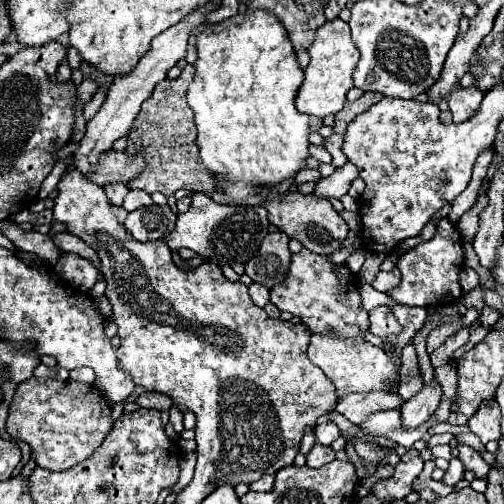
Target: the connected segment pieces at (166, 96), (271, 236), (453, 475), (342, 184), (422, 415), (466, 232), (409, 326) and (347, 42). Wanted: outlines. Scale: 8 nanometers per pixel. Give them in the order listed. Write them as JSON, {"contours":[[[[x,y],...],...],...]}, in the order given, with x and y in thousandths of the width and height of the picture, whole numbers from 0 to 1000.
{"contours":[[[[369,129],[361,137],[361,149],[345,161],[325,157],[306,173],[306,185],[298,196],[282,204],[282,216],[274,232],[266,236],[258,272],[254,272],[254,304],[282,300],[290,315],[290,335],[278,351],[254,363],[258,375],[282,375],[290,383],[317,379],[329,391],[337,391],[353,375],[369,379],[425,379],[429,363],[417,339],[397,319],[393,288],[389,288],[389,248],[385,248],[385,224],[373,212],[369,181],[373,169],[385,157],[385,133]]],[[[548,458],[532,462],[512,494],[512,502],[488,522],[488,546],[528,573],[560,562],[571,546],[575,530],[575,494],[571,494],[571,466]]],[[[901,907],[901,911],[893,915],[889,935],[885,935],[881,946],[877,946],[877,958],[885,958],[885,962],[905,962],[905,958],[917,950],[917,942],[921,942],[921,923],[917,923],[913,911]]],[[[690,319],[683,331],[667,335],[663,347],[655,347],[655,351],[647,351],[647,355],[639,351],[639,355],[627,363],[623,387],[647,391],[647,395],[655,395],[655,391],[675,395],[679,387],[690,383],[694,363],[698,363],[706,351],[710,351],[710,335]]],[[[857,752],[857,760],[841,764],[837,776],[829,776],[817,792],[810,792],[798,804],[798,835],[802,847],[829,847],[837,843],[845,831],[853,831],[853,823],[869,812],[877,788],[877,768],[865,752]]],[[[960,379],[956,387],[948,387],[948,399],[940,411],[933,411],[909,438],[909,458],[917,466],[917,478],[937,478],[944,458],[948,458],[948,427],[952,419],[964,411],[964,399],[968,399],[968,383]]],[[[786,605],[778,617],[782,617],[786,633],[794,637],[798,657],[790,665],[782,665],[782,673],[774,673],[774,685],[778,685],[778,696],[794,704],[798,692],[802,692],[802,685],[810,685],[821,673],[821,665],[833,657],[833,649],[841,645],[845,613],[841,609]]],[[[679,38],[647,42],[627,62],[627,77],[611,97],[615,105],[615,129],[603,137],[603,165],[595,169],[591,192],[587,192],[587,216],[595,224],[627,228],[643,236],[647,228],[667,228],[687,200],[687,185],[702,173],[702,133],[710,129],[714,101],[706,97],[702,81],[694,77],[694,54]]]]}

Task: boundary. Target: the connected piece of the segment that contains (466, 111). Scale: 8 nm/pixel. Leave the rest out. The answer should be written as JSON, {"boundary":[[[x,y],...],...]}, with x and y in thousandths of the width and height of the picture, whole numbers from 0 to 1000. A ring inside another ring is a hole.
{"boundary":[[[905,173],[889,188],[889,204],[893,204],[893,220],[901,228],[901,244],[917,244],[917,240],[933,236],[944,224],[944,216],[952,212],[956,196],[960,196],[960,188],[944,173]]]}

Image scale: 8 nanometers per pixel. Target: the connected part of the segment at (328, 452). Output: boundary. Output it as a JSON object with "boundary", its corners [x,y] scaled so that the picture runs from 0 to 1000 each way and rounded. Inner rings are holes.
{"boundary":[[[623,883],[607,911],[611,911],[611,927],[619,927],[619,931],[635,931],[635,927],[643,927],[647,919],[663,915],[667,907],[663,907],[663,891],[659,891],[659,887]]]}

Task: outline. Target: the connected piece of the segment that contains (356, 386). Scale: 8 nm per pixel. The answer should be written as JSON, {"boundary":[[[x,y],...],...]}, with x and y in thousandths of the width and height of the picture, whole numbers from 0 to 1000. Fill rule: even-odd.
{"boundary":[[[619,665],[611,685],[611,712],[631,724],[667,764],[667,788],[690,780],[730,780],[746,772],[774,772],[790,760],[790,740],[770,704],[722,673],[671,673],[655,665]]]}

